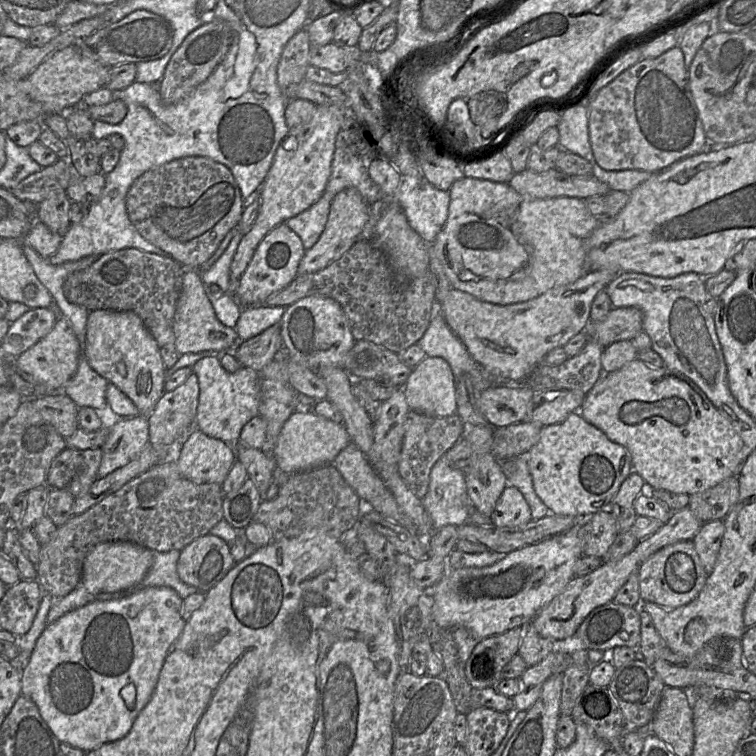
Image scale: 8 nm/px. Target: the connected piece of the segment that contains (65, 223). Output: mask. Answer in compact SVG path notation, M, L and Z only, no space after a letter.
M55 189L38 204L37 218L63 237L72 224L69 217L71 203L64 189Z

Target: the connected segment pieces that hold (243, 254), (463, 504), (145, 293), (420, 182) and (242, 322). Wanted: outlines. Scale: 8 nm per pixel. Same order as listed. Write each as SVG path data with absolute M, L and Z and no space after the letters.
M317 105L309 122L289 128L286 137L276 150L272 165L260 187L259 214L250 231L241 239L233 256L230 284L226 294L235 296L240 278L266 234L307 210L322 197L331 175L338 134L345 125L345 118L349 118L349 110L345 106Z
M445 454L433 466L428 491L421 501L435 531L446 525L471 523L465 474L452 468Z
M202 156L174 159L139 176L126 195L126 211L140 235L168 255L160 255L130 247L101 255L89 267L69 275L63 285L67 300L89 311L99 309L127 310L136 313L155 339L166 369L180 354L175 346L173 321L186 269L199 269L216 251L226 234L237 226L244 209L244 200L231 171L222 163Z
M402 176L395 200L403 208L412 229L427 244L432 244L448 218L449 191L438 190L423 176Z
M257 305L243 307L241 315L234 327L240 341L245 341L267 328L280 323L285 312L283 306Z

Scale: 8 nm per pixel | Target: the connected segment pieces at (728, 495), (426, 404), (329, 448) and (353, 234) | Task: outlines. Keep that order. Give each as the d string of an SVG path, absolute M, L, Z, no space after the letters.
M731 476L716 486L689 496L689 508L703 523L724 520L739 496L738 476Z
M426 356L404 385L410 410L435 417L457 413L456 378L442 357Z
M296 410L283 425L273 451L277 467L285 474L332 464L338 454L351 443L344 424L320 416L314 411Z
M346 188L333 199L325 229L316 244L306 250L298 266L298 275L318 272L338 260L361 237L370 216L370 205L356 188Z

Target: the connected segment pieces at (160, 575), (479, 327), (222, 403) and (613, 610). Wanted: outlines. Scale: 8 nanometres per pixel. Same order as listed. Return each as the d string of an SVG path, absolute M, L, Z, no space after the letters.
M180 550L151 551L153 564L144 579L134 587L134 590L138 591L147 587L169 587L175 590L182 600L199 591L197 588L185 584L178 576L177 562Z
M608 269L587 272L569 285L550 289L525 302L507 305L481 301L467 292L451 288L440 303L440 309L447 325L462 341L468 353L483 370L496 379L496 382L524 384L529 375L542 364L543 358L549 351L563 347L573 336L585 330L590 322L590 310L594 298L620 274L619 271Z
M205 356L198 360L192 367L192 372L197 375L199 383L199 400L196 414L196 428L205 435L224 441L236 448L239 443L243 427L259 414L258 407L261 397L261 382L259 371L252 368L241 367L236 372L228 372L220 363L219 356Z
M610 601L593 609L578 627L573 642L585 649L607 651L618 646L637 648L640 643L639 607Z

